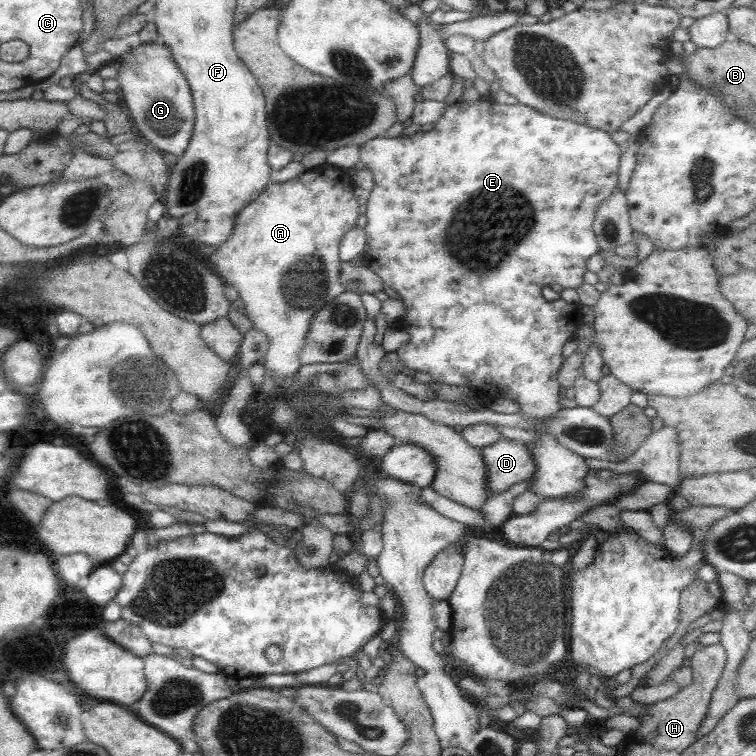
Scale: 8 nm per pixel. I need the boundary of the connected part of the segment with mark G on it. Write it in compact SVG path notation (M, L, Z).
M145 42L131 50L127 58L117 58L113 64L117 71L119 104L127 111L137 138L155 150L179 158L191 138L194 110L188 84L173 62L171 52L157 42Z

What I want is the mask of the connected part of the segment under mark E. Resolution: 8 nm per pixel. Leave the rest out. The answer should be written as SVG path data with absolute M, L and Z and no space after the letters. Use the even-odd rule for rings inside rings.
M479 99L474 104L461 101L446 105L441 116L434 122L433 128L427 132L417 130L412 135L397 138L379 136L360 146L359 161L365 164L365 169L369 170L373 177L373 188L365 195L366 222L363 230L369 249L363 253L362 264L379 276L383 287L393 290L403 304L405 314L394 327L407 333L409 339L394 352L405 368L425 372L432 382L481 390L487 394L488 400L507 398L519 406L519 414L539 424L556 414L557 410L561 410L557 383L558 371L563 360L561 348L565 342L574 338L576 331L583 324L581 306L577 303L566 304L561 299L548 304L540 291L552 283L559 284L563 289L579 287L586 271L585 260L599 250L591 222L597 204L603 198L607 198L617 186L617 166L623 151L623 147L617 145L609 135L608 132L591 128L586 124L545 116L517 102L496 104L493 100L488 103Z

